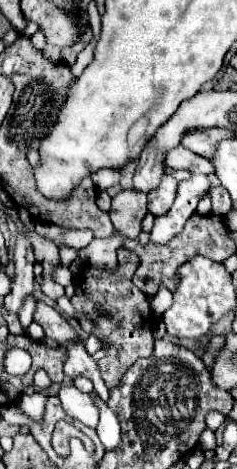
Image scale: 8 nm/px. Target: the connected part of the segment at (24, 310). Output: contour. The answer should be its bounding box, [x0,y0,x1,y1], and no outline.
[18,294,36,328]

